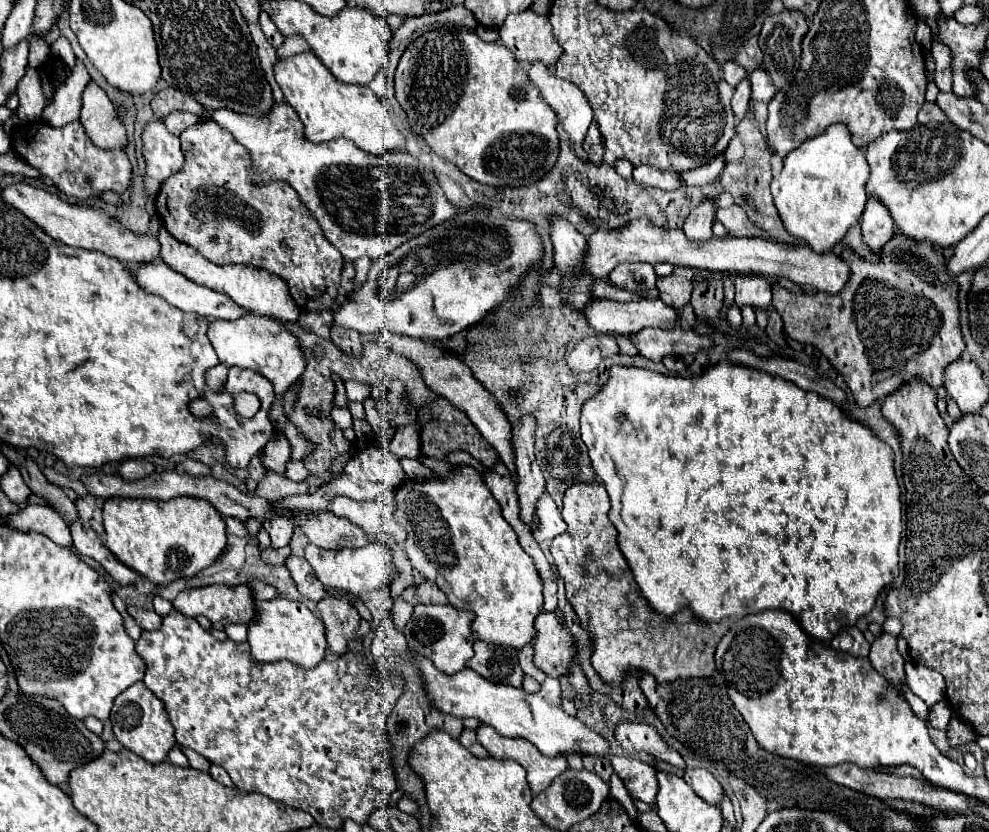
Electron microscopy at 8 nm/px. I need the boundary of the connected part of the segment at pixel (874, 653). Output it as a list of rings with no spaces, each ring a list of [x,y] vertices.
[[[882,632],[872,642],[868,658],[870,658],[874,670],[878,670],[884,678],[888,678],[894,684],[894,688],[898,690],[900,682],[906,680],[906,674],[904,674],[904,658],[900,656],[900,652],[896,648],[896,640],[898,640],[898,636]]]

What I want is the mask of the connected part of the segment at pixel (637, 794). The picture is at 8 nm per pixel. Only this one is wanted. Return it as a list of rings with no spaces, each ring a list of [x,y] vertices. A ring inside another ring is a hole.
[[[612,744],[608,754],[614,772],[624,780],[630,796],[654,806],[658,794],[656,770],[650,764],[644,764],[640,760],[630,760],[630,756],[622,756],[622,748],[618,744]]]

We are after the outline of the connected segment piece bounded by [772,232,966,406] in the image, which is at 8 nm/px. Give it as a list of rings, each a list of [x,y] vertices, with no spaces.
[[[896,232],[890,242],[882,246],[880,260],[876,264],[866,262],[848,246],[844,246],[840,258],[850,266],[850,278],[838,294],[792,294],[780,284],[772,286],[772,306],[782,316],[788,336],[820,348],[832,366],[844,376],[858,406],[870,406],[902,382],[908,382],[912,376],[926,376],[928,384],[934,388],[944,386],[944,368],[960,358],[966,342],[960,330],[960,288],[958,282],[946,272],[942,246]]]

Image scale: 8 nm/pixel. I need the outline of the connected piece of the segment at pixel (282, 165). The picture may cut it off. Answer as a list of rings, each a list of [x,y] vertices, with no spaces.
[[[274,102],[268,114],[258,116],[218,108],[212,112],[212,118],[218,124],[222,124],[236,138],[236,142],[240,142],[248,150],[252,162],[250,182],[254,186],[264,186],[272,180],[282,180],[290,184],[296,190],[300,202],[320,224],[324,238],[338,248],[338,252],[344,258],[344,264],[362,256],[370,256],[372,260],[384,258],[410,238],[420,236],[432,226],[438,226],[458,214],[458,208],[450,204],[444,196],[438,176],[432,170],[420,166],[420,162],[408,150],[388,150],[386,154],[374,156],[356,148],[356,144],[346,138],[336,138],[324,144],[312,144],[304,136],[304,126],[300,118],[286,102]]]

